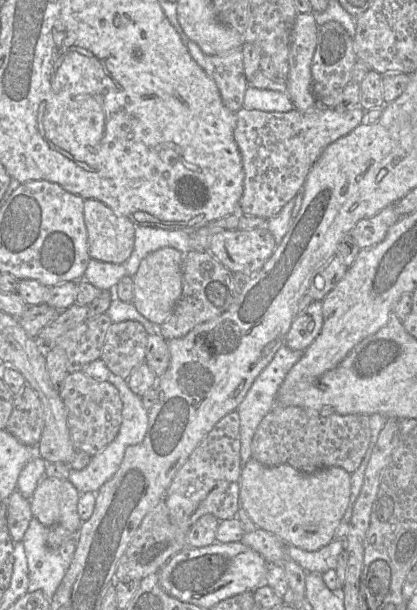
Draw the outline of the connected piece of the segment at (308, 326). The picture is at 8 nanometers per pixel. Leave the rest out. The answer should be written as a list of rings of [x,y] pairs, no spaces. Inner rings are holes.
[[[313,301],[300,315],[294,317],[285,336],[284,345],[293,350],[304,351],[318,336],[322,324],[322,303]]]

